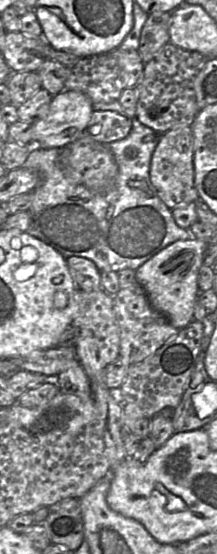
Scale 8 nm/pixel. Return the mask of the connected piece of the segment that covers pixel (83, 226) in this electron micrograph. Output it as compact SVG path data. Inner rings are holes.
M134 116L130 134L107 145L119 170L115 180L103 191L93 191L71 177L68 147L31 150L22 167L37 172L39 182L30 192L31 224L26 232L65 258L87 258L99 271L113 272L136 270L171 243L191 239L190 232L176 224L172 209L160 199L150 179L151 161L159 137L159 133ZM128 149L137 150L137 156L130 159Z

